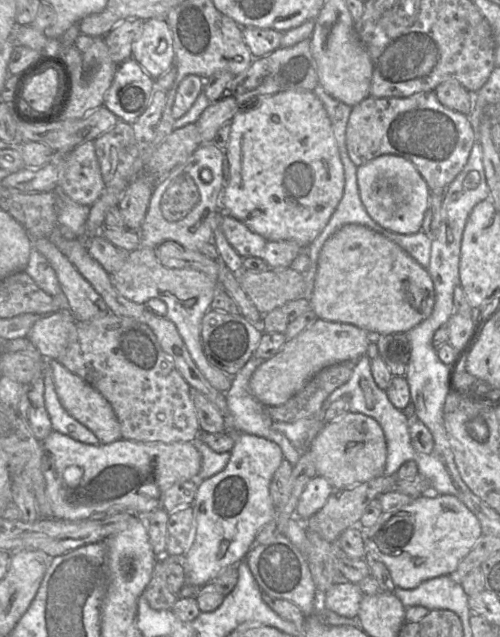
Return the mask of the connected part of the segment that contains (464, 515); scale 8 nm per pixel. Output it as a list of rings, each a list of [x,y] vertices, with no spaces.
[[[438,495],[437,497],[419,496],[410,504],[405,505],[398,510],[383,512],[374,526],[361,529],[366,554],[372,555],[373,558],[382,562],[389,570],[394,585],[397,588],[402,589],[414,589],[426,580],[451,574],[457,569],[459,563],[469,554],[478,539],[482,536],[481,525],[477,517],[467,508],[463,502],[453,495]]]

